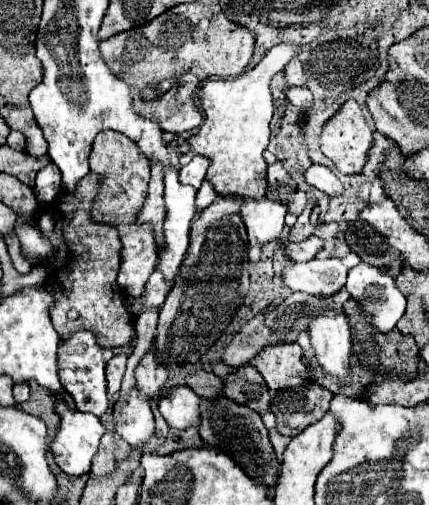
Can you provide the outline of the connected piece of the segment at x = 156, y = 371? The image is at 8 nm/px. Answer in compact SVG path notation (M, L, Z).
M151 345L151 349L143 355L143 359L139 361L139 365L135 369L137 385L145 393L145 397L155 397L165 387L167 377L169 377L169 373L167 373L165 365L161 365L161 361L157 361L157 357L153 357L153 345Z

